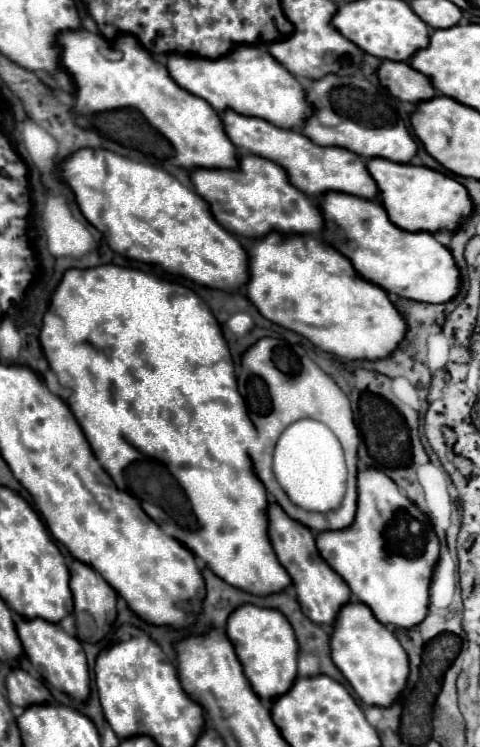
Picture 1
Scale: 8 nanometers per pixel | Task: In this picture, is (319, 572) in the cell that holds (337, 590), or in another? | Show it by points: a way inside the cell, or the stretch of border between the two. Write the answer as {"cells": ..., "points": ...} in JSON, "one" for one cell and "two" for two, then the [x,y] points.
{"cells":"one","points":[[319,589]]}

